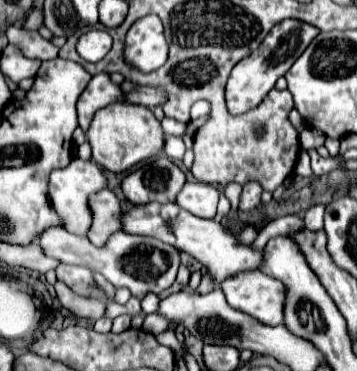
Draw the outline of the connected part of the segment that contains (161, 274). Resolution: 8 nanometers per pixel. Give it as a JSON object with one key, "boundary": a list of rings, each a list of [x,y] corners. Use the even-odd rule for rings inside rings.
{"boundary":[[[53,226],[51,230],[39,234],[39,240],[35,242],[49,258],[57,258],[63,264],[87,266],[89,270],[103,274],[115,288],[129,288],[131,294],[139,300],[149,292],[159,294],[169,288],[175,282],[177,268],[181,264],[181,252],[175,250],[175,246],[167,246],[149,236],[125,234],[121,230],[111,234],[109,242],[105,242],[105,246],[101,248],[95,248],[87,238],[79,238],[77,234],[71,234],[61,226]]]}

